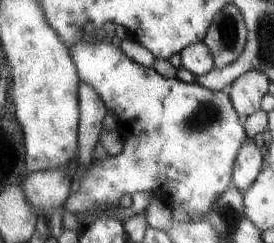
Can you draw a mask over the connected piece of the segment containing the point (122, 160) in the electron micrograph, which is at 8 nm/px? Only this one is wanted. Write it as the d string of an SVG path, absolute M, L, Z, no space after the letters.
M118 40L108 44L90 44L79 41L69 52L75 63L79 78L87 83L100 96L107 110L116 114L121 126L120 137L124 141L121 154L109 155L107 158L91 164L80 182L80 191L65 201L64 209L73 213L85 213L98 206L107 210L107 206L119 206L123 194L135 192L152 192L154 196L165 199L171 206L181 205L191 222L206 218L212 203L232 184L233 165L239 149L247 138L243 120L235 112L229 95L223 91L212 91L196 83L186 83L177 78L166 79L151 67L141 66L131 60Z

